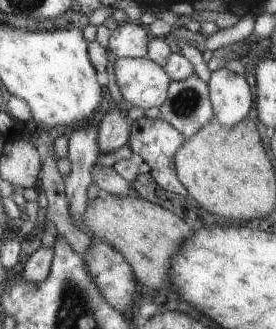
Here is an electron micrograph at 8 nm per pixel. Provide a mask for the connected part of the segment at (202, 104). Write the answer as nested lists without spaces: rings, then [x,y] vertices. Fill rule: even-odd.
[[[195,73],[183,80],[171,80],[166,101],[159,109],[186,139],[215,116],[207,83]]]

